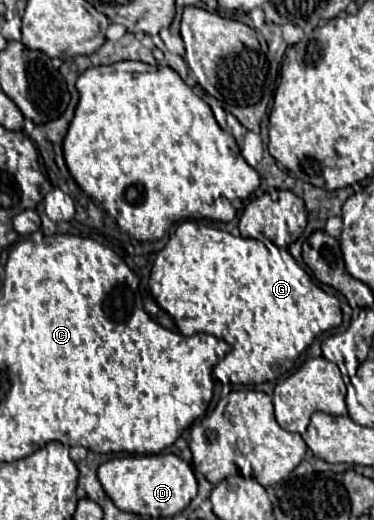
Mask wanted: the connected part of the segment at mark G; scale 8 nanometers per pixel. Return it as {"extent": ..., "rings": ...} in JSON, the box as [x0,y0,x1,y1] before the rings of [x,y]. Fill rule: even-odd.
{"extent":[148,220,341,385],"rings":[[[185,220],[179,224],[179,228],[175,230],[175,234],[171,236],[171,240],[167,242],[167,246],[157,254],[155,264],[151,270],[151,282],[148,283],[148,290],[151,290],[155,302],[173,318],[177,330],[183,336],[191,336],[195,332],[209,332],[217,338],[223,338],[225,342],[231,344],[231,352],[219,362],[213,370],[215,379],[223,384],[230,385],[258,385],[267,382],[267,380],[275,380],[281,374],[285,374],[293,362],[297,360],[297,356],[315,340],[315,336],[319,336],[321,332],[335,328],[341,324],[341,308],[339,308],[339,298],[333,294],[323,292],[311,278],[309,274],[298,265],[297,261],[288,253],[286,248],[275,246],[271,240],[255,240],[255,238],[244,238],[242,236],[234,236],[225,230],[204,224],[197,224],[193,220]]]}

